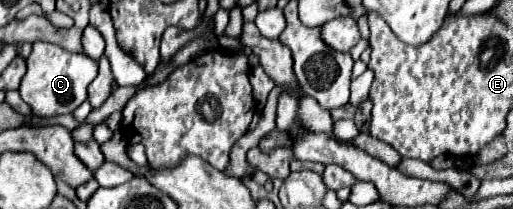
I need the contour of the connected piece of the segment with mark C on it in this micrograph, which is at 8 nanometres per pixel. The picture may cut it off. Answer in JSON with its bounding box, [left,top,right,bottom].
[19,41,97,117]

